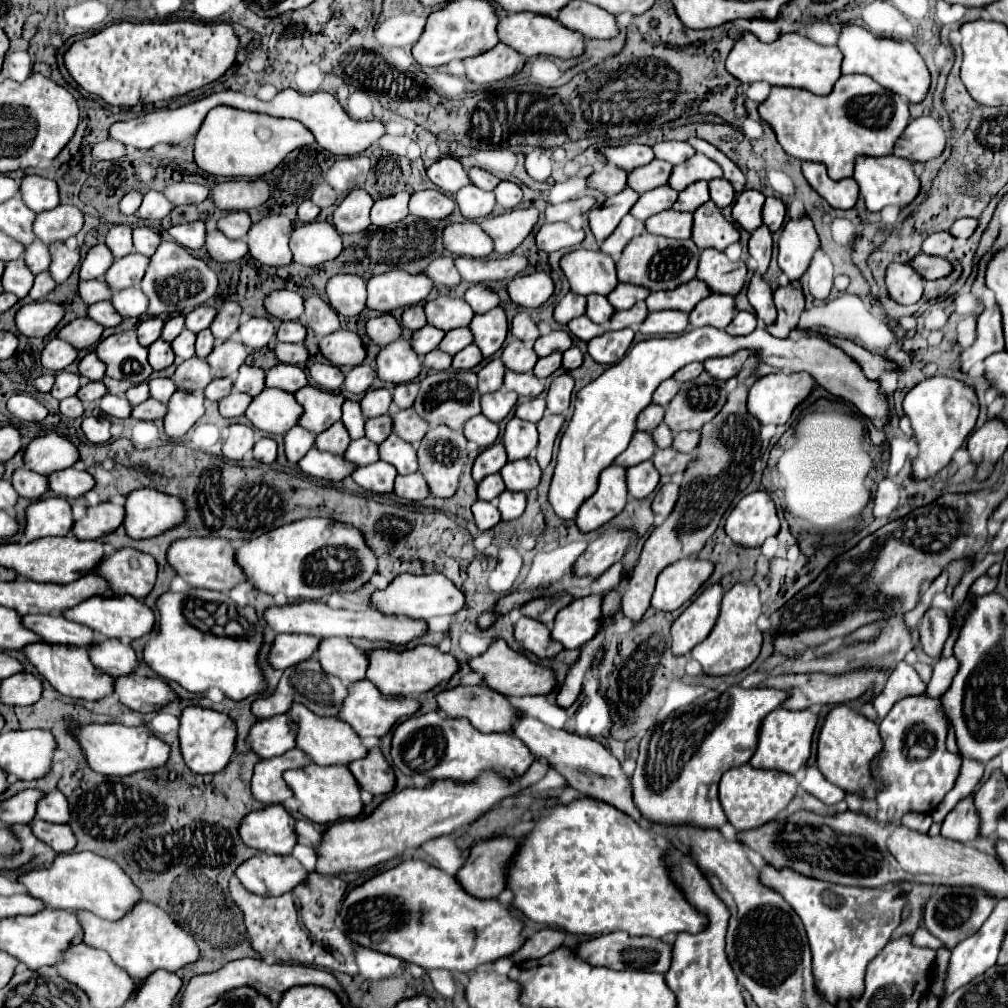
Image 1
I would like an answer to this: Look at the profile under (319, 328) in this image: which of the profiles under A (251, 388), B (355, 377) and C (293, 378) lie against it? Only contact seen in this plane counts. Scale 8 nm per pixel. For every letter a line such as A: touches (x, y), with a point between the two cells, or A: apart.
A: apart
B: apart
C: apart

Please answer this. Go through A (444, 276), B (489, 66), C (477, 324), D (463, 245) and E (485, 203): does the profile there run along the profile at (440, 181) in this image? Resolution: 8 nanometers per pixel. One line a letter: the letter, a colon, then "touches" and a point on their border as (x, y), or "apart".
A: apart
B: apart
C: apart
D: apart
E: touches (462, 188)

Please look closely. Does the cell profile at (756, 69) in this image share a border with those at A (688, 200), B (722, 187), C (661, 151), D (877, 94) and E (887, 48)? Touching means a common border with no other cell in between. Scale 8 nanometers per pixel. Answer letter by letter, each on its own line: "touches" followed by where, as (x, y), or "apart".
A: apart
B: apart
C: apart
D: touches (809, 90)
E: touches (842, 58)

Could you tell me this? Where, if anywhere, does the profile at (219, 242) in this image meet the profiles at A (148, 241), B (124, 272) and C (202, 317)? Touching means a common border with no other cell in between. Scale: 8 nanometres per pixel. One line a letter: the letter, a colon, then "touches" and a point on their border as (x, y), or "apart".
A: apart
B: apart
C: apart

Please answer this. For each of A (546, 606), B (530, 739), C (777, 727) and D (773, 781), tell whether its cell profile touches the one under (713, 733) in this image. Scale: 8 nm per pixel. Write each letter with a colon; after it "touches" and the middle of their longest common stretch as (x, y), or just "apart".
A: apart
B: touches (634, 801)
C: touches (759, 731)
D: touches (718, 786)

